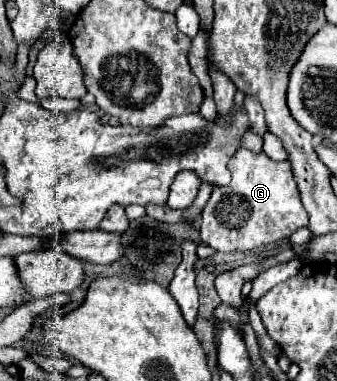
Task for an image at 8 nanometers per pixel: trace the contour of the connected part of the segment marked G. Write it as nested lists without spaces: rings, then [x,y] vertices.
[[[239,149],[229,161],[233,175],[227,187],[215,189],[201,213],[201,241],[221,253],[251,251],[267,243],[291,237],[297,229],[307,227],[307,211],[301,205],[299,189],[289,161],[273,161],[265,153]]]

